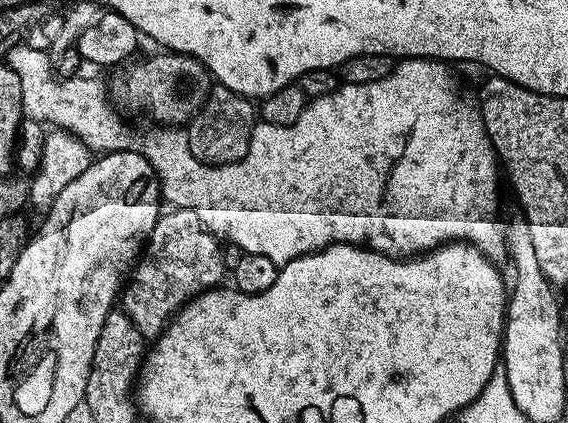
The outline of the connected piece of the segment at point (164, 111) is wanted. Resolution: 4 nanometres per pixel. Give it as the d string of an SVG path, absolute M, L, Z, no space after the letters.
M163 51L141 61L108 80L108 96L120 110L149 113L163 125L183 125L194 117L207 100L211 77L207 69L190 54Z

